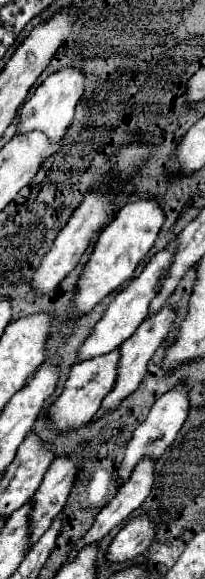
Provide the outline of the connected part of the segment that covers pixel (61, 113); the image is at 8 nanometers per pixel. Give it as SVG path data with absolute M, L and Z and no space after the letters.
M63 68L55 74L51 74L35 90L35 94L23 104L21 114L19 114L19 122L17 122L17 134L41 130L49 138L49 142L59 142L73 120L73 110L83 94L83 82L85 82L85 76L79 70L71 70L71 68Z

